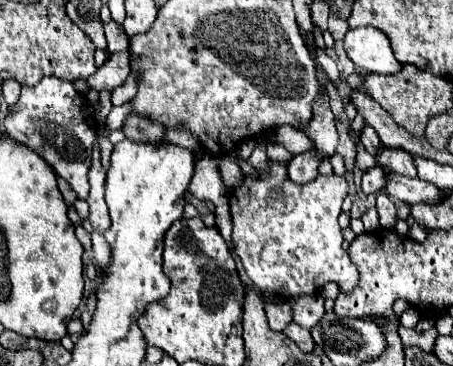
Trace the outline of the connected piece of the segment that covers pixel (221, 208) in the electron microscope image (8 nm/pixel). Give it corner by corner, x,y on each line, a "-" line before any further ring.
206,154
196,166
194,166
194,176
190,180
190,190
192,196
200,200
210,200
216,206
216,228
226,240
228,248
234,250
232,242
232,226
230,226
230,206
228,206
228,190
222,184
220,172
218,172
218,158

